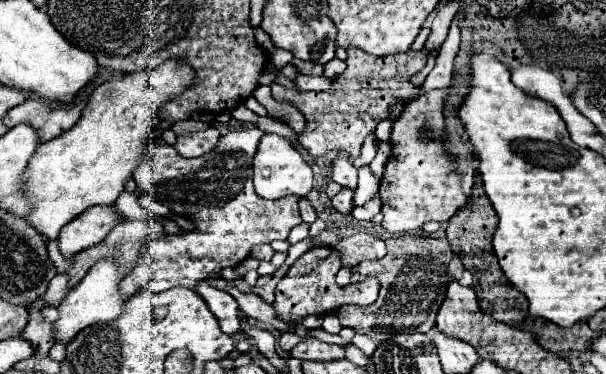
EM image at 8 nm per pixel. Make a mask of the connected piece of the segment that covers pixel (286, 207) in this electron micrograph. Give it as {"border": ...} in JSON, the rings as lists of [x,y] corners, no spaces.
{"border":[[[231,130],[229,134],[221,136],[215,150],[199,156],[199,158],[183,158],[173,146],[169,144],[153,144],[147,148],[145,160],[135,172],[135,182],[141,188],[141,192],[151,194],[157,202],[165,204],[171,212],[177,216],[191,218],[193,224],[197,224],[195,232],[187,232],[183,236],[167,236],[163,240],[149,240],[143,244],[141,256],[137,266],[127,274],[119,288],[123,298],[131,298],[135,292],[163,292],[173,286],[185,286],[195,290],[199,280],[205,280],[209,274],[219,274],[221,268],[233,268],[239,260],[249,256],[251,246],[265,244],[273,240],[287,240],[291,228],[301,222],[299,208],[295,196],[283,198],[283,200],[263,200],[253,190],[253,178],[251,178],[251,162],[257,150],[257,144],[265,132],[263,130]]]}

